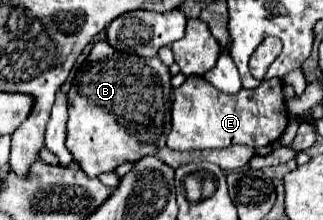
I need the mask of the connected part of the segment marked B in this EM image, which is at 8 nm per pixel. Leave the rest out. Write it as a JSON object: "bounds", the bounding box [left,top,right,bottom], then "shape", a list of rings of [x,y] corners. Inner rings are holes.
{"bounds":[65,39,171,177],"shape":[[[101,39],[93,43],[89,57],[77,69],[73,85],[67,93],[69,99],[69,119],[67,119],[67,139],[65,145],[73,153],[79,167],[89,175],[97,177],[99,173],[113,171],[121,163],[135,163],[145,155],[153,155],[159,145],[165,143],[167,131],[171,131],[171,83],[169,69],[161,63],[159,57],[139,57],[115,51]]]}

